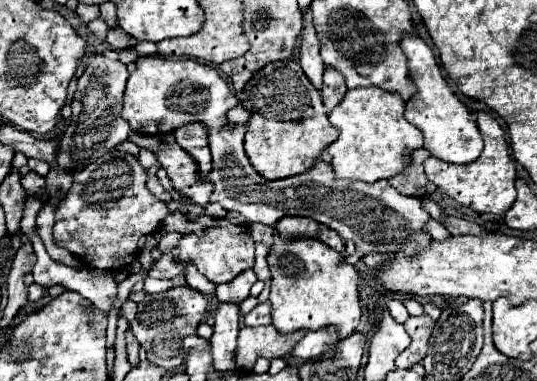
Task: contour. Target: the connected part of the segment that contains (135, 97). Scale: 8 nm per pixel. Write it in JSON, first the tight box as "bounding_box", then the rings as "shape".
{"bounding_box":[121,57,433,255],"shape":[[[141,57],[137,69],[127,79],[121,117],[133,131],[155,137],[173,133],[183,123],[205,125],[213,155],[213,171],[207,177],[213,181],[209,203],[219,203],[225,211],[237,211],[249,221],[275,225],[281,217],[311,217],[333,229],[341,239],[353,241],[359,253],[375,251],[413,255],[433,241],[423,233],[429,213],[423,211],[421,199],[397,193],[385,179],[377,183],[339,181],[329,163],[317,161],[307,173],[279,181],[265,181],[257,175],[245,155],[245,125],[229,127],[227,111],[237,103],[239,99],[233,95],[227,79],[223,79],[215,67],[197,63],[195,59],[171,61],[163,57]]]}

